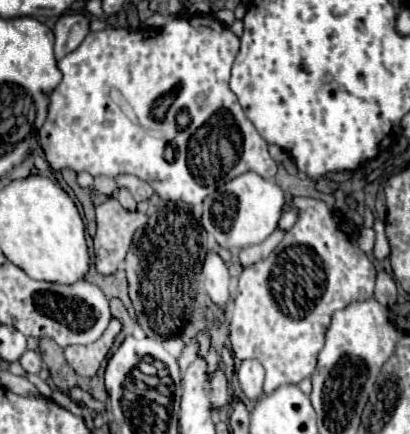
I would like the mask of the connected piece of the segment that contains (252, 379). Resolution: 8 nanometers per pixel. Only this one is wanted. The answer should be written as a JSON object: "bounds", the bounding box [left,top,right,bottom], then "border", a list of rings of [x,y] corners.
{"bounds":[236,360,264,400],"border":[[[242,360],[240,368],[236,368],[236,378],[240,382],[240,388],[242,388],[242,394],[246,400],[258,400],[262,396],[264,370],[262,370],[260,362]]]}

